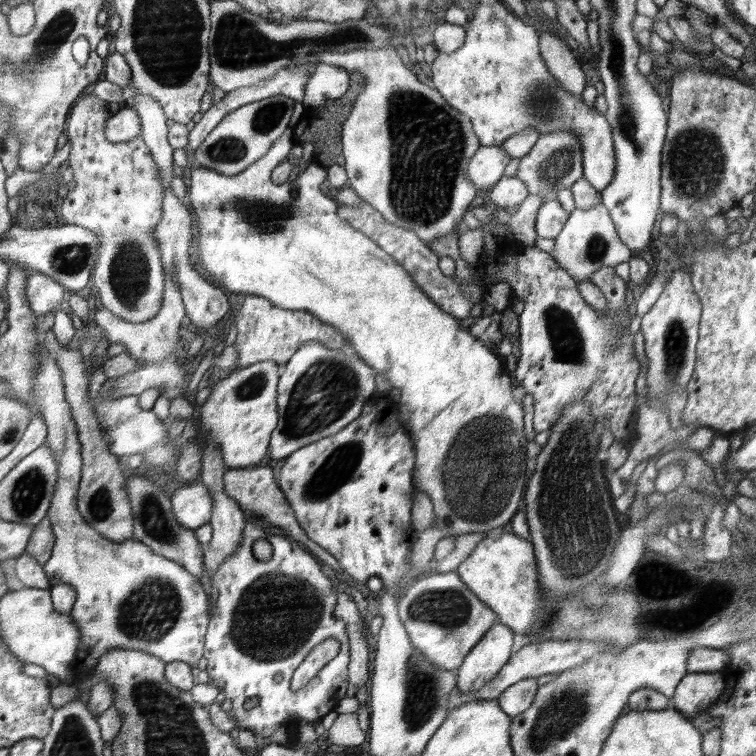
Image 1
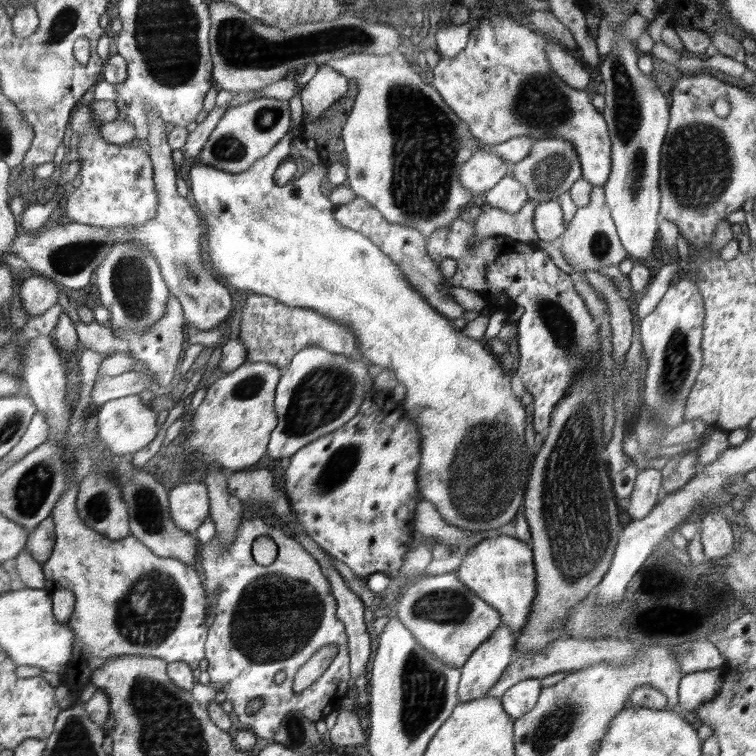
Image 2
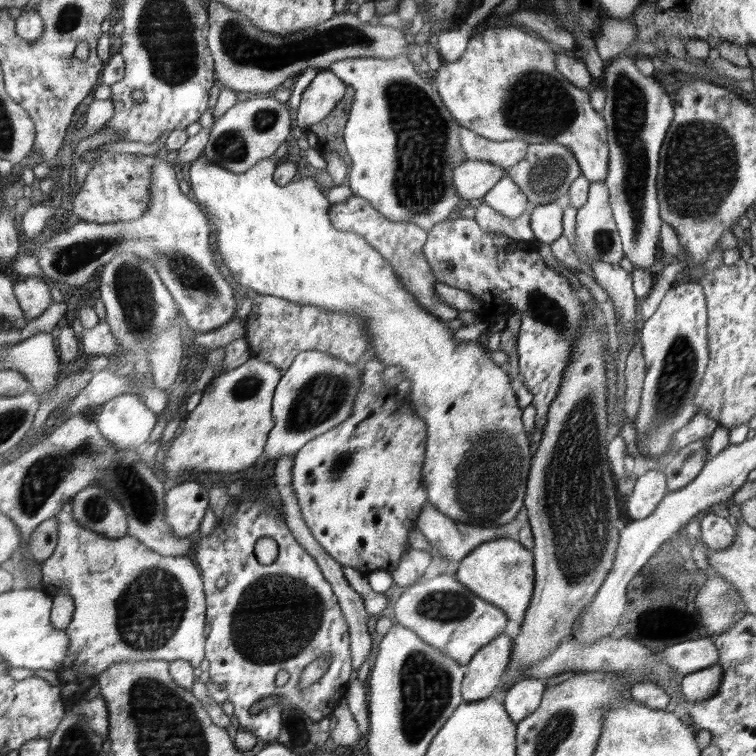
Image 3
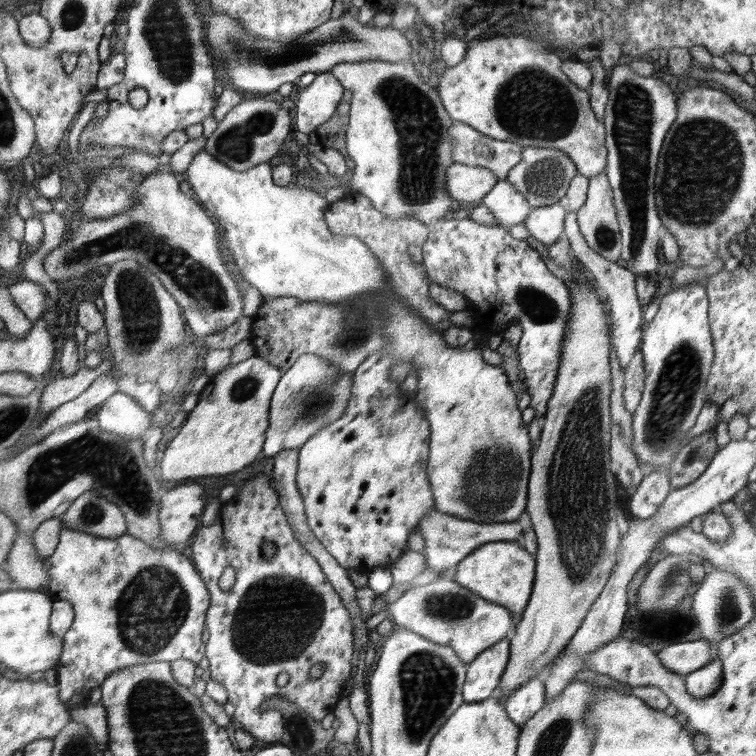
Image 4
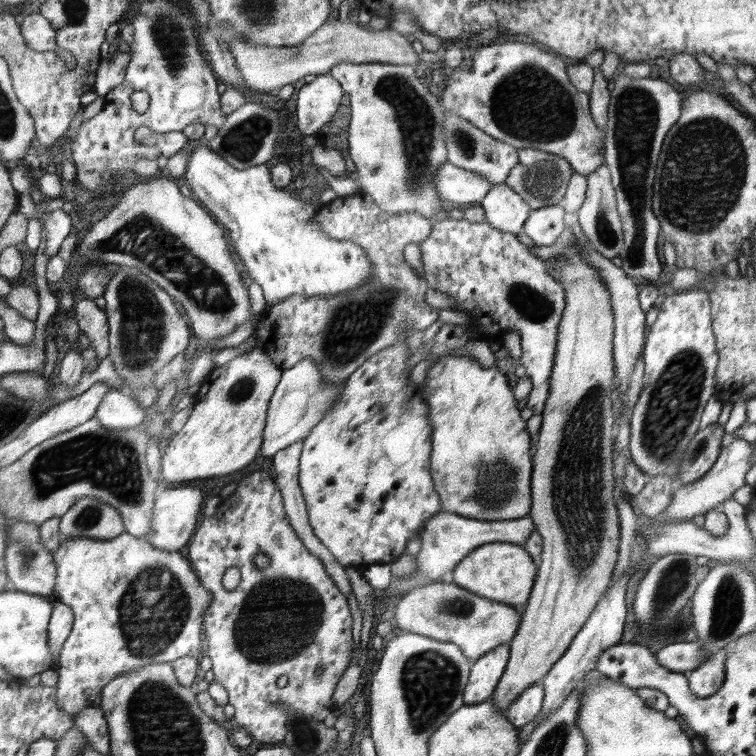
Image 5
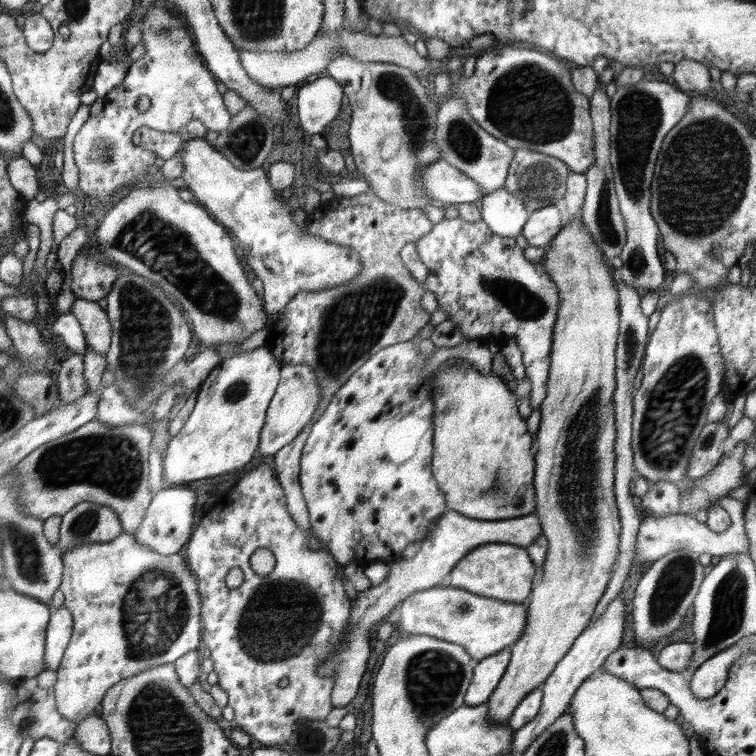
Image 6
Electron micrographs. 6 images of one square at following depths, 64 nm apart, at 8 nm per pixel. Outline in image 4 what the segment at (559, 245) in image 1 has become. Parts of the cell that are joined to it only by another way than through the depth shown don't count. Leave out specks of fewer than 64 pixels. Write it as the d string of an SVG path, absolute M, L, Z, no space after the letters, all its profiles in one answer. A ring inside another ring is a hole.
M606 174L589 179L587 200L578 209L577 222L588 248L614 263L621 258L620 228Z

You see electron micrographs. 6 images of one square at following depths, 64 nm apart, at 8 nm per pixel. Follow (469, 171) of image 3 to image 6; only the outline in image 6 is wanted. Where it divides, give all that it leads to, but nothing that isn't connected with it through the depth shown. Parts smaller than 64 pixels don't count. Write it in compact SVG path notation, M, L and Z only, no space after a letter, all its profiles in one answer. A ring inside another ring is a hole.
M444 159L417 173L432 200L451 206L474 203L485 195L483 189L464 172L453 168Z

